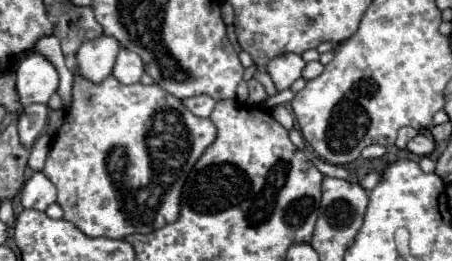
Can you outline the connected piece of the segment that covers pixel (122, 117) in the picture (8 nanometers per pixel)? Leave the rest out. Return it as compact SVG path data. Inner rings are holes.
M75 71L75 87L73 87L73 99L75 103L71 105L71 111L67 111L65 115L65 121L61 125L61 129L55 133L53 137L53 145L51 145L51 151L49 151L49 157L45 161L45 167L43 167L43 173L55 183L55 187L59 189L59 195L57 195L57 203L63 207L65 215L63 219L65 221L71 221L75 223L87 237L95 239L95 237L111 237L111 239L123 239L127 235L133 235L133 233L153 233L161 227L165 227L167 223L173 223L175 219L179 219L179 213L181 213L181 205L179 205L179 199L181 199L181 189L183 189L183 183L187 179L187 171L189 167L193 167L191 163L195 163L199 159L199 155L203 155L203 151L215 141L215 125L209 117L197 117L197 115L191 115L177 97L169 95L167 91L163 91L159 85L141 85L141 83L135 83L135 85L123 85L119 83L115 77L107 77L103 83L99 85L93 85L89 83L87 79L83 79L77 71Z

